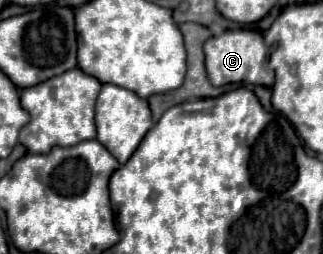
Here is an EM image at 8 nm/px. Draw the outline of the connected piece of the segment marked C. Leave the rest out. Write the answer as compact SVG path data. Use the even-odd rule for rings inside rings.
M251 29L225 31L205 41L205 67L209 73L209 81L217 87L227 83L255 83L271 87L275 79L275 71L269 65L269 47L265 45L263 35Z

